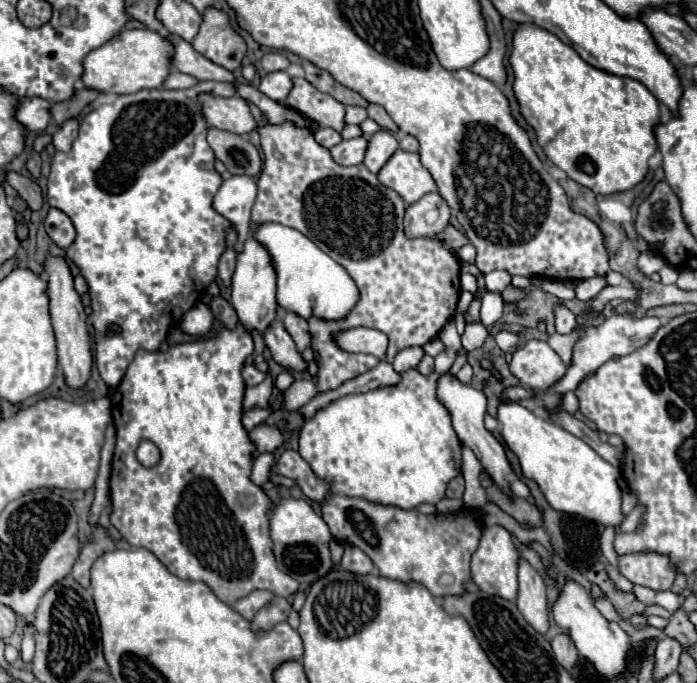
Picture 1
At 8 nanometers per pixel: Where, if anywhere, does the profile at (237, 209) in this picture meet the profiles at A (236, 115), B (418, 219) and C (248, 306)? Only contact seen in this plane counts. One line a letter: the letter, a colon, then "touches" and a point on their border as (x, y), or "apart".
A: apart
B: apart
C: touches (243, 246)

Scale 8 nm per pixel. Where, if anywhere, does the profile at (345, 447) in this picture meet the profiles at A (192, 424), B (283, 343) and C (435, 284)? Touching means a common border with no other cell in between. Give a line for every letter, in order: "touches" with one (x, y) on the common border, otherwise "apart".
A: apart
B: apart
C: touches (445, 325)

